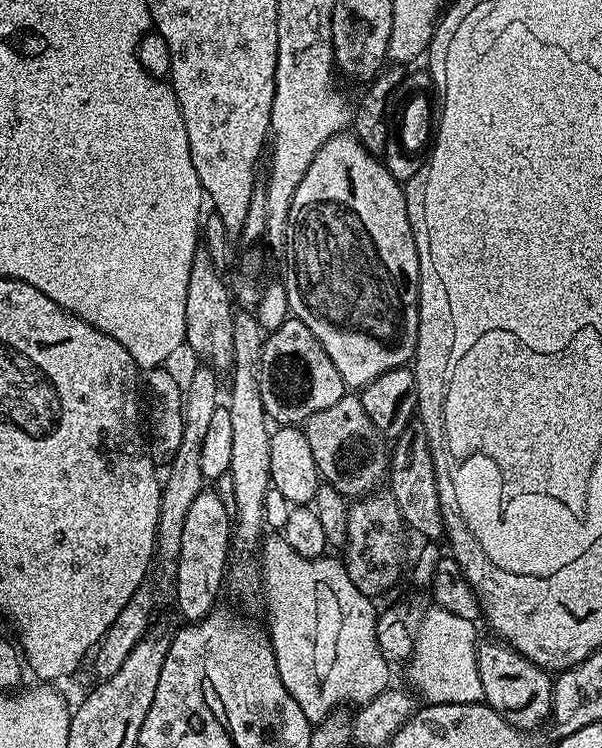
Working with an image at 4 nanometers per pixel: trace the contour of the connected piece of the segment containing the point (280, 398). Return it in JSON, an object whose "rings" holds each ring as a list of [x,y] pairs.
{"rings":[[[289,318],[282,326],[265,335],[258,370],[258,386],[262,390],[262,406],[269,421],[277,425],[303,425],[318,410],[327,410],[346,394],[346,385],[338,366],[330,362],[330,354],[322,350],[318,338],[310,334],[310,326]]]}

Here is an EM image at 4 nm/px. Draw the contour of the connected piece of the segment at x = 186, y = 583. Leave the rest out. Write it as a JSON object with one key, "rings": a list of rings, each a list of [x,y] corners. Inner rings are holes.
{"rings":[[[205,490],[198,494],[198,498],[194,498],[190,510],[186,510],[186,527],[182,529],[182,550],[178,561],[180,596],[184,599],[180,608],[192,622],[207,616],[217,607],[216,595],[220,587],[226,584],[226,573],[230,568],[228,543],[234,540],[234,520],[226,500],[225,504],[218,493]]]}

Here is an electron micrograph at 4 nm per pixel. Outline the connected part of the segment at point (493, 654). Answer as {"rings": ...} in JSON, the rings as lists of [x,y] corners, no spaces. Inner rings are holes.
{"rings":[[[492,638],[477,645],[477,664],[482,680],[485,703],[508,722],[521,730],[534,728],[538,722],[547,721],[552,710],[554,682],[551,675],[536,663],[530,662],[508,644]]]}

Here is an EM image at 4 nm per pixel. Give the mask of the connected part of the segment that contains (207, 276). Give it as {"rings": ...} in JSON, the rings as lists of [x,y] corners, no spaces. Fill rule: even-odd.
{"rings":[[[197,247],[190,266],[190,283],[186,286],[187,347],[201,356],[203,363],[213,370],[231,369],[234,350],[234,299],[229,285],[224,285],[221,269],[210,260],[205,247]]]}

